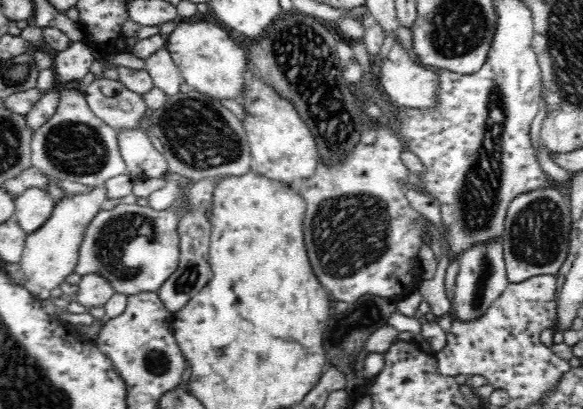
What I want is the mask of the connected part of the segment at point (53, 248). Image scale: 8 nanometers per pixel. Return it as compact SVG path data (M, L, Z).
M104 184L93 187L84 193L66 192L62 199L55 203L52 215L42 227L27 235L25 248L19 261L24 275L25 288L40 300L52 297L52 291L64 283L67 275L74 273L78 261L78 249L82 243L82 235L90 221L100 211L101 205L107 199Z

